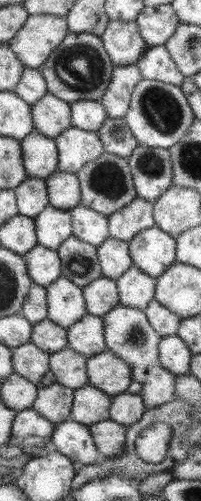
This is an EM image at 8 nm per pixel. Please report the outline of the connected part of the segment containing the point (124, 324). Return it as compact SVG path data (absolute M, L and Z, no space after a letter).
M118 305L103 316L107 348L132 367L133 380L141 383L139 395L148 409L172 402L177 396L177 375L172 374L160 360L159 346L163 336L151 325L143 309Z

